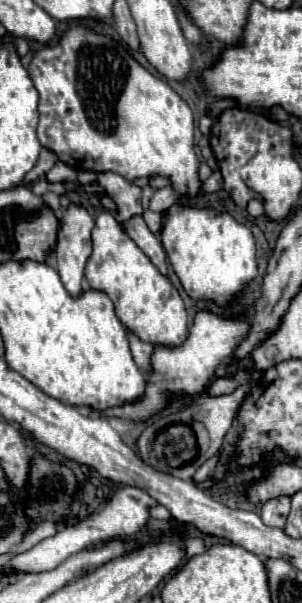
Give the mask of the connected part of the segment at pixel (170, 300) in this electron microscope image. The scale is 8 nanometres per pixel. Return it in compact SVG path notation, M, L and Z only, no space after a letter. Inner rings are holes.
M110 211L98 213L96 227L92 231L92 243L94 249L84 275L90 289L102 291L110 297L116 317L130 333L140 337L140 341L164 347L180 345L188 337L188 321L176 287L164 275L160 275L160 271L138 249L138 245L126 233L122 233Z

